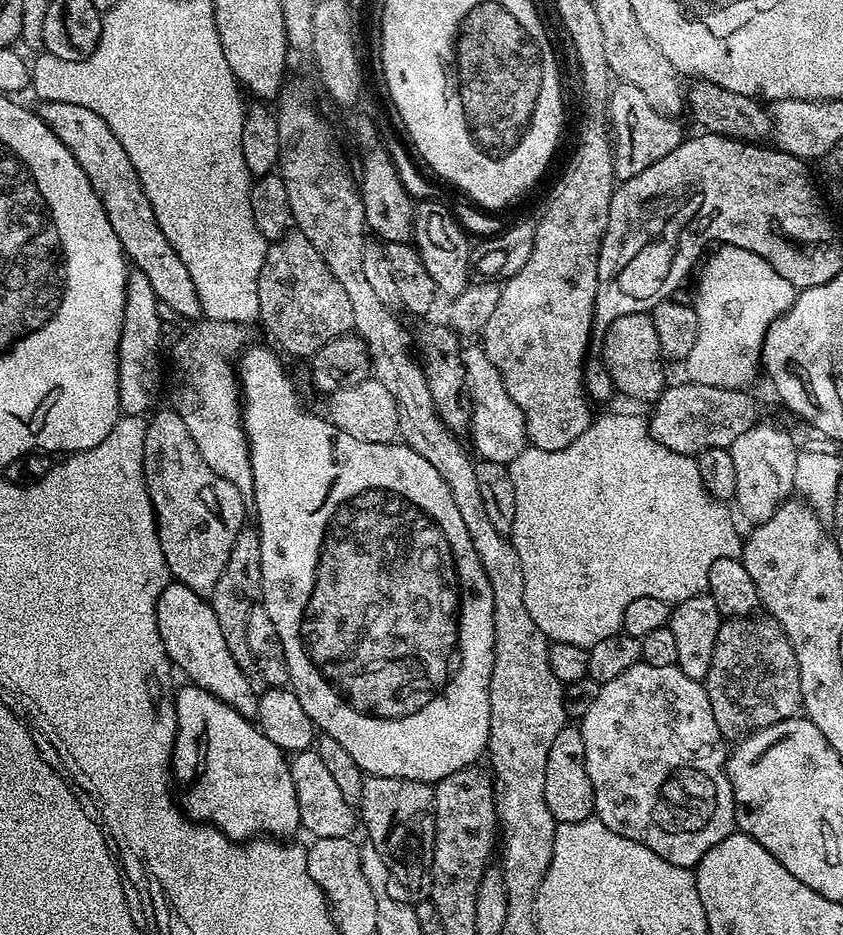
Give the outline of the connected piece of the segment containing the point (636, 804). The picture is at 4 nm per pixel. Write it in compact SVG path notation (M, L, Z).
M643 662L630 666L630 670L622 670L618 678L610 678L610 682L600 685L598 698L594 698L590 710L586 710L583 720L578 724L582 734L582 742L586 742L586 774L590 774L590 782L594 790L595 819L600 820L614 834L622 838L630 838L658 854L658 858L666 858L674 866L695 869L697 862L722 838L726 838L736 828L736 803L732 787L728 781L729 749L726 747L724 736L718 730L718 722L714 722L714 710L710 710L710 698L706 694L703 683L694 678L686 678L682 670L675 664L670 666L650 666Z

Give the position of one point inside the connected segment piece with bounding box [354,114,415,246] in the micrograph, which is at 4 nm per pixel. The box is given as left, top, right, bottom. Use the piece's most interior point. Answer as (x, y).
(389, 211)

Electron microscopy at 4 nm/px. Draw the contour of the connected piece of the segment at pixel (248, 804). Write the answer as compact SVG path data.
M191 682L185 683L185 685L185 688L181 692L179 689L174 696L176 702L176 741L172 747L172 775L175 783L177 785L180 783L180 788L184 791L184 797L179 797L178 800L184 815L196 822L210 822L212 827L228 835L229 840L237 842L247 842L261 834L268 838L291 837L288 835L291 834L292 828L294 830L300 828L300 815L298 814L298 798L294 794L292 769L285 753L281 752L278 746L274 746L274 742L270 742L270 738L266 738L266 734L262 734L259 727L249 717L238 714L238 710L226 706L226 702L214 698L214 694L202 690L198 685Z

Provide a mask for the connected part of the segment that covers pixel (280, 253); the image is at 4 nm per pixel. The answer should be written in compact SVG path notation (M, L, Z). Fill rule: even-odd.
M289 230L281 240L269 243L256 281L259 323L264 323L273 340L271 343L281 353L310 358L322 350L326 342L353 331L354 310L350 310L350 297L342 290L338 278L330 274L330 266L326 266L322 254L314 250L314 242L299 230Z

